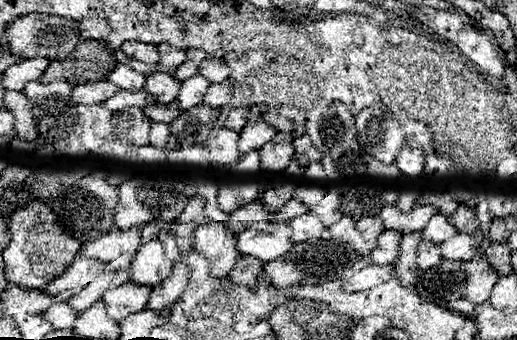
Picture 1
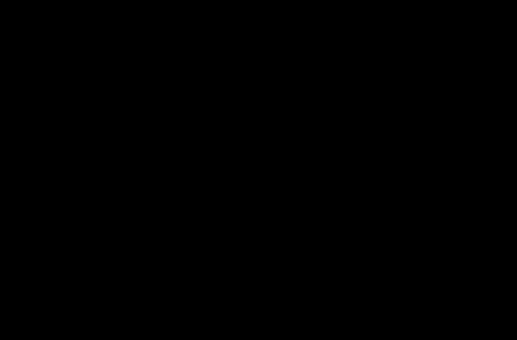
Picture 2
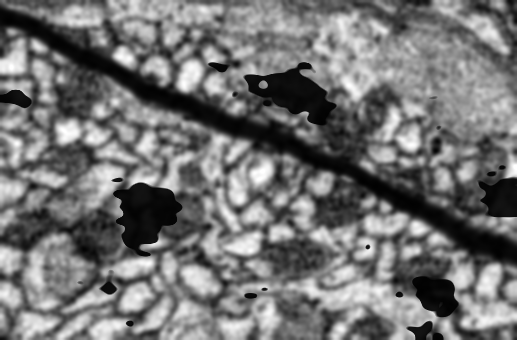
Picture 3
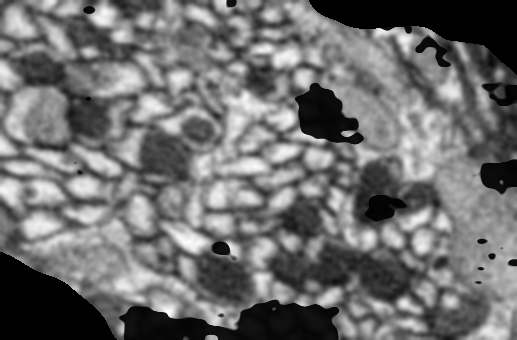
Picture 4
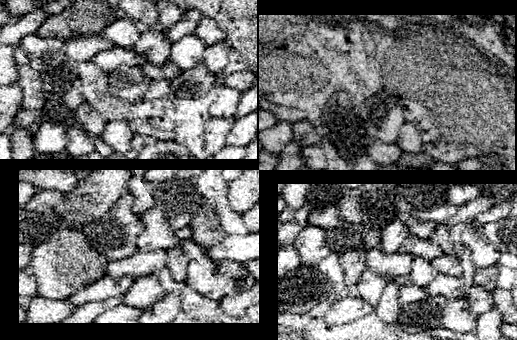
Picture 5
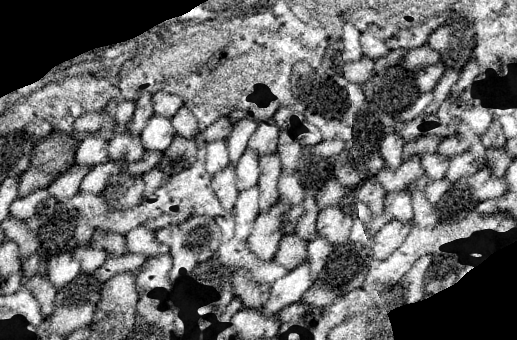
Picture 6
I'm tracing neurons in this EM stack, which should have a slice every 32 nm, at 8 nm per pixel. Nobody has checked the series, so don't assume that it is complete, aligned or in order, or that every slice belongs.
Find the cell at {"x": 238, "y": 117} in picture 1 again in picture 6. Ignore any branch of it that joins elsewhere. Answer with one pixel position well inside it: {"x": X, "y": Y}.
{"x": 222, "y": 130}

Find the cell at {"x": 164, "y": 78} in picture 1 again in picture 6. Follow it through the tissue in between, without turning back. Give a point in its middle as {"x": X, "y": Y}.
{"x": 123, "y": 148}

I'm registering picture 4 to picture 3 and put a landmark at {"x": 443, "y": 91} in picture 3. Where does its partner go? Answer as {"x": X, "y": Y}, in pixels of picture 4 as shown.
{"x": 476, "y": 227}

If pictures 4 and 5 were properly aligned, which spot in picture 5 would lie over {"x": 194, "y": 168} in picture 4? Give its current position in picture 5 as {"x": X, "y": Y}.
{"x": 209, "y": 188}

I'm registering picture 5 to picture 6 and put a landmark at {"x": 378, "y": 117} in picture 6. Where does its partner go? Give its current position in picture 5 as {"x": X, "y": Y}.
{"x": 397, "y": 202}

